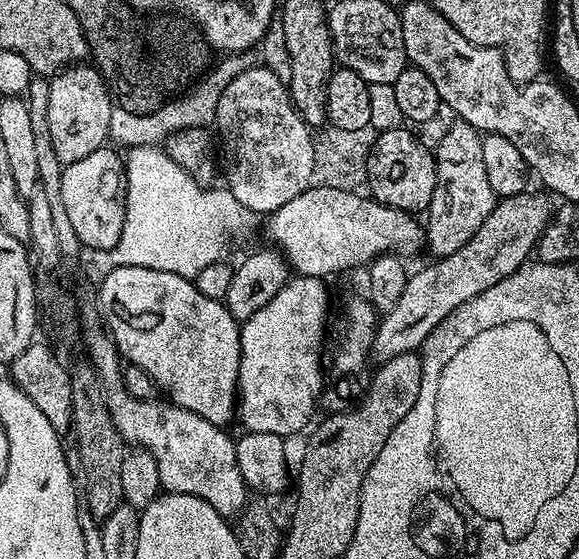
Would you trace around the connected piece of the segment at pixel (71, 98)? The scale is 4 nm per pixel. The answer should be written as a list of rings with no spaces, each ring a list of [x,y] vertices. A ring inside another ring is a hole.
[[[76,63],[56,73],[50,83],[49,139],[53,139],[53,151],[57,151],[59,162],[72,165],[77,159],[85,159],[85,155],[93,155],[93,151],[108,144],[113,94],[103,74],[87,63]]]

